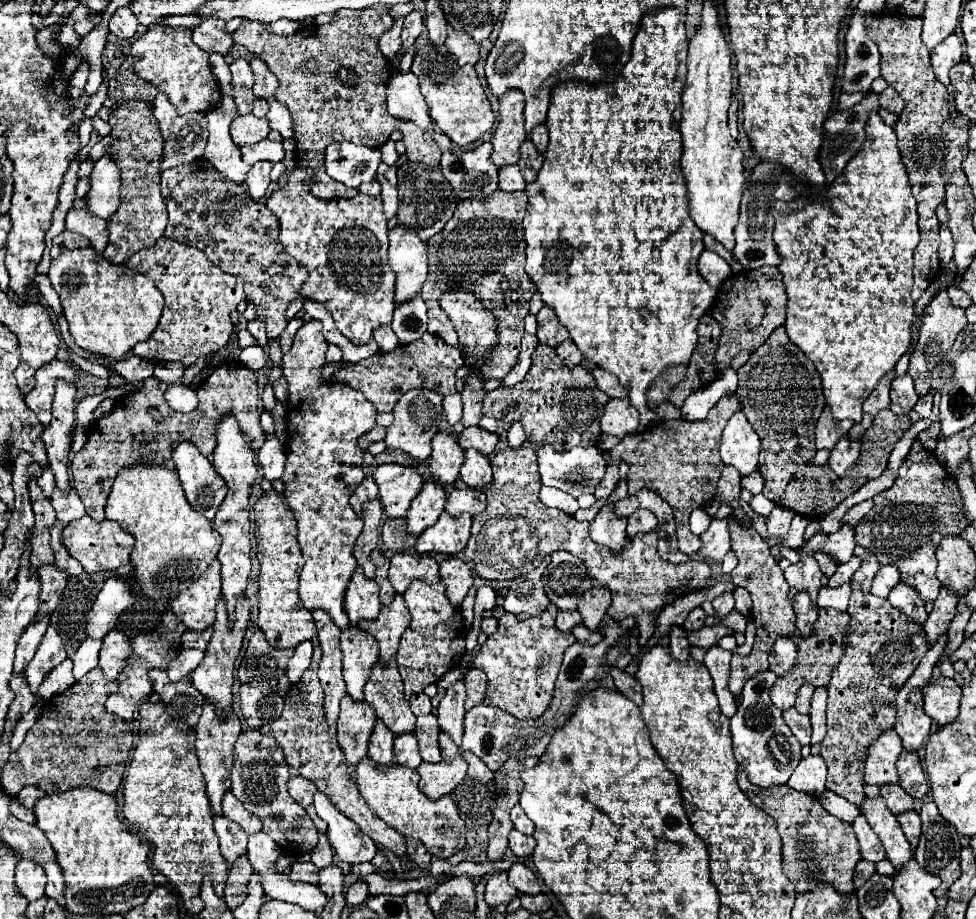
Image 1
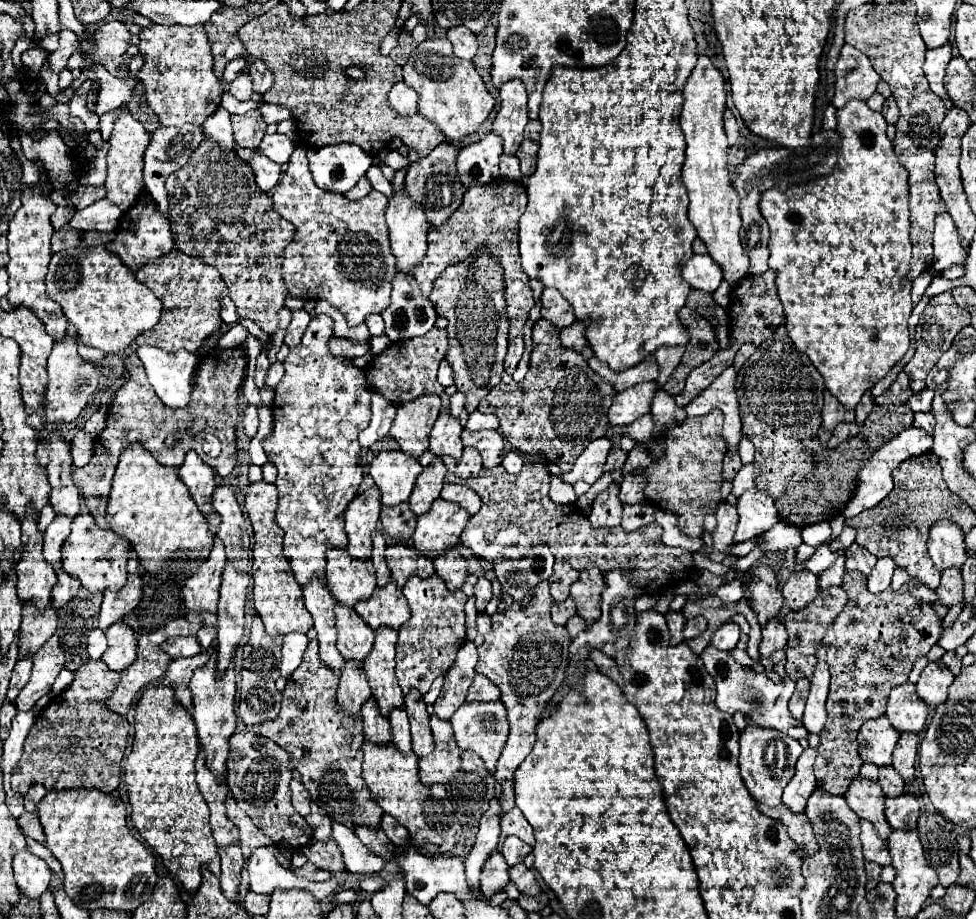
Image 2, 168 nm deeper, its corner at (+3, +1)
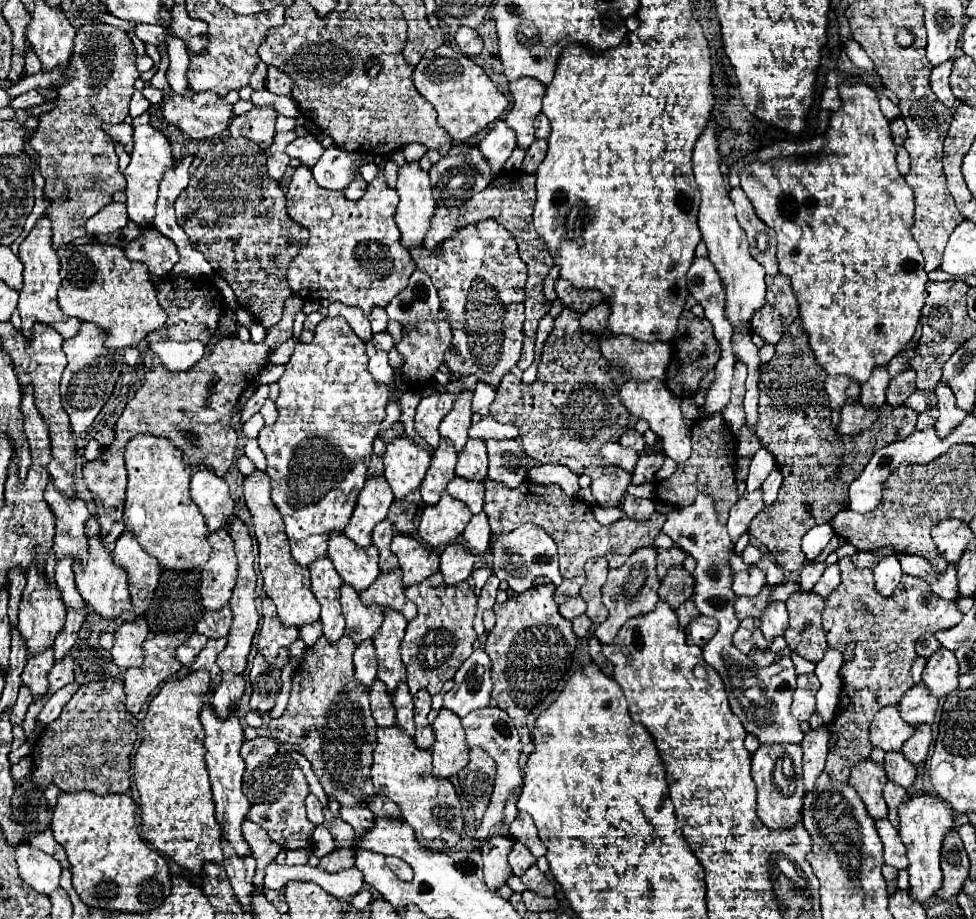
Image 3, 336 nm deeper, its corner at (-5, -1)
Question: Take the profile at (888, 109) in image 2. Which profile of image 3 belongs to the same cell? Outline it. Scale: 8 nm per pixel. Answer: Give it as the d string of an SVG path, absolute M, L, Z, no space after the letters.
M896 117L896 119L890 121L890 125L892 125L892 139L894 139L894 143L896 143L896 145L904 143L904 139L906 139L904 119L902 119L902 117Z

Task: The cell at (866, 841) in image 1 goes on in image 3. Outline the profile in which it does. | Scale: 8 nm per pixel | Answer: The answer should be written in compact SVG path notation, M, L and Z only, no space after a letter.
M878 819L876 821L876 831L878 831L878 835L884 843L884 863L892 865L896 869L906 869L908 867L906 847L902 845L896 827L892 827L888 819Z

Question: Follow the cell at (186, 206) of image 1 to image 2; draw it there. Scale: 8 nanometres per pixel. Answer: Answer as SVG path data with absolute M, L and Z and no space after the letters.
M204 139L200 147L190 155L190 161L166 179L166 189L174 243L182 253L200 257L204 263L216 267L228 285L230 299L234 301L238 315L252 319L262 331L272 335L278 329L278 311L284 307L284 299L288 295L280 267L282 251L290 239L294 239L294 225L272 209L272 199L264 191L258 191L252 167L236 153L224 151L216 141Z

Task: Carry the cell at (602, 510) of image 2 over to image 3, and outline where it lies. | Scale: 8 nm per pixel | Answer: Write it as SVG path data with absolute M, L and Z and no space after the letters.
M564 309L554 319L554 329L550 331L538 367L538 379L532 385L522 383L514 373L506 373L502 383L498 385L496 399L490 405L490 415L500 423L514 423L520 429L520 441L528 457L536 459L538 463L558 463L566 465L572 473L582 475L586 473L592 477L592 493L600 507L620 507L622 499L628 495L630 473L618 467L606 467L600 459L600 447L606 441L618 441L626 427L630 413L618 401L618 389L626 383L626 377L616 369L610 369L598 351L598 337L586 333L578 325L578 315L572 309Z

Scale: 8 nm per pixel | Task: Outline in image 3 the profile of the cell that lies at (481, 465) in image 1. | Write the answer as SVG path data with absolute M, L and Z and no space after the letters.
M468 439L466 449L458 457L456 475L468 481L482 481L488 473L488 455L482 439Z

